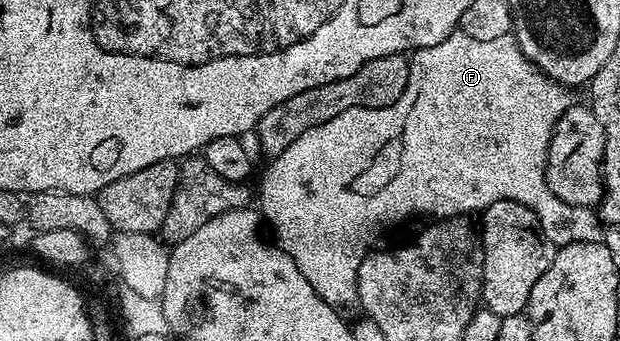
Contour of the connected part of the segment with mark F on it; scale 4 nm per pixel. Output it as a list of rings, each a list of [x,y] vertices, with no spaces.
[[[454,31],[447,39],[443,39],[443,43],[435,43],[435,47],[423,47],[409,57],[407,87],[403,87],[403,95],[399,95],[395,103],[378,109],[351,107],[351,111],[343,111],[343,115],[335,115],[335,119],[327,119],[327,123],[319,123],[319,127],[303,131],[303,135],[299,135],[299,139],[295,139],[295,143],[291,143],[287,151],[272,158],[261,177],[260,216],[267,222],[268,228],[269,225],[273,228],[273,233],[277,236],[276,244],[284,253],[291,255],[295,267],[303,271],[303,279],[307,279],[311,287],[315,287],[315,295],[319,295],[319,299],[323,299],[334,309],[345,311],[349,304],[357,301],[357,276],[361,261],[366,253],[370,252],[374,244],[372,241],[384,229],[389,229],[392,225],[415,216],[416,213],[426,213],[429,219],[448,219],[462,215],[477,215],[487,207],[491,207],[491,203],[507,201],[507,195],[513,193],[513,149],[549,147],[555,123],[559,123],[563,111],[567,111],[575,104],[575,97],[569,93],[572,93],[570,86],[552,81],[546,73],[533,66],[512,36],[484,41],[471,39],[471,35]]]

